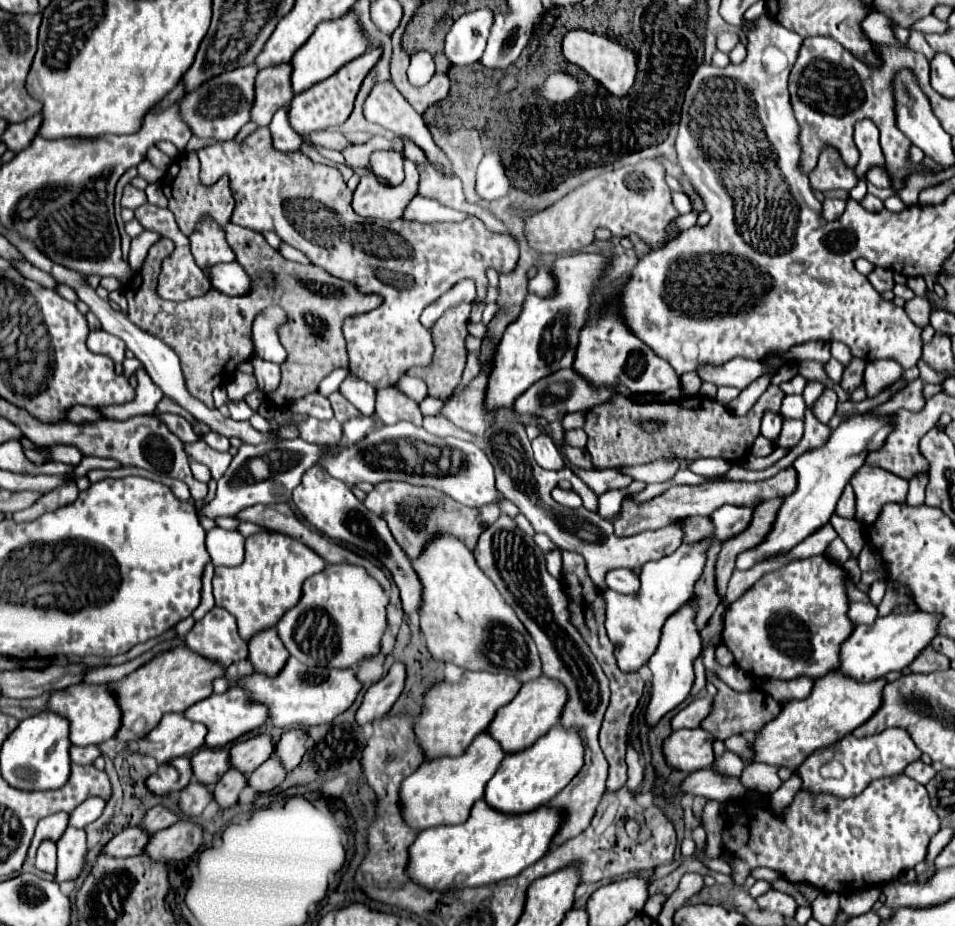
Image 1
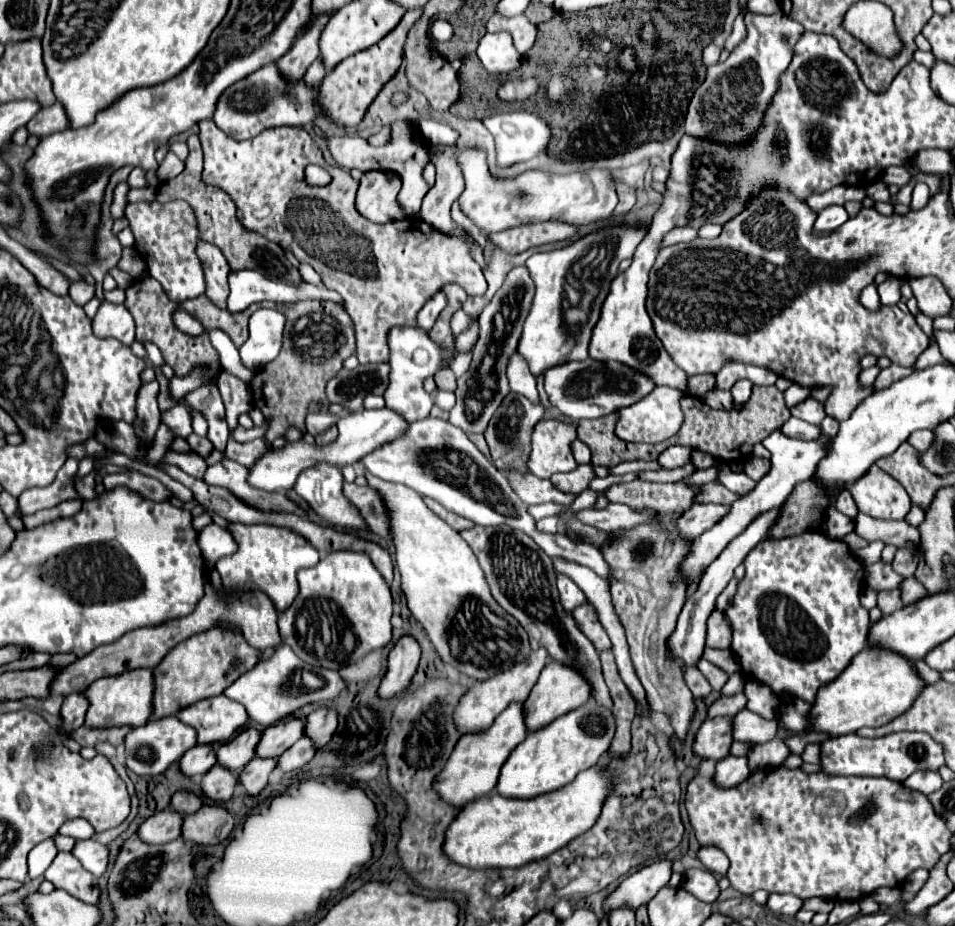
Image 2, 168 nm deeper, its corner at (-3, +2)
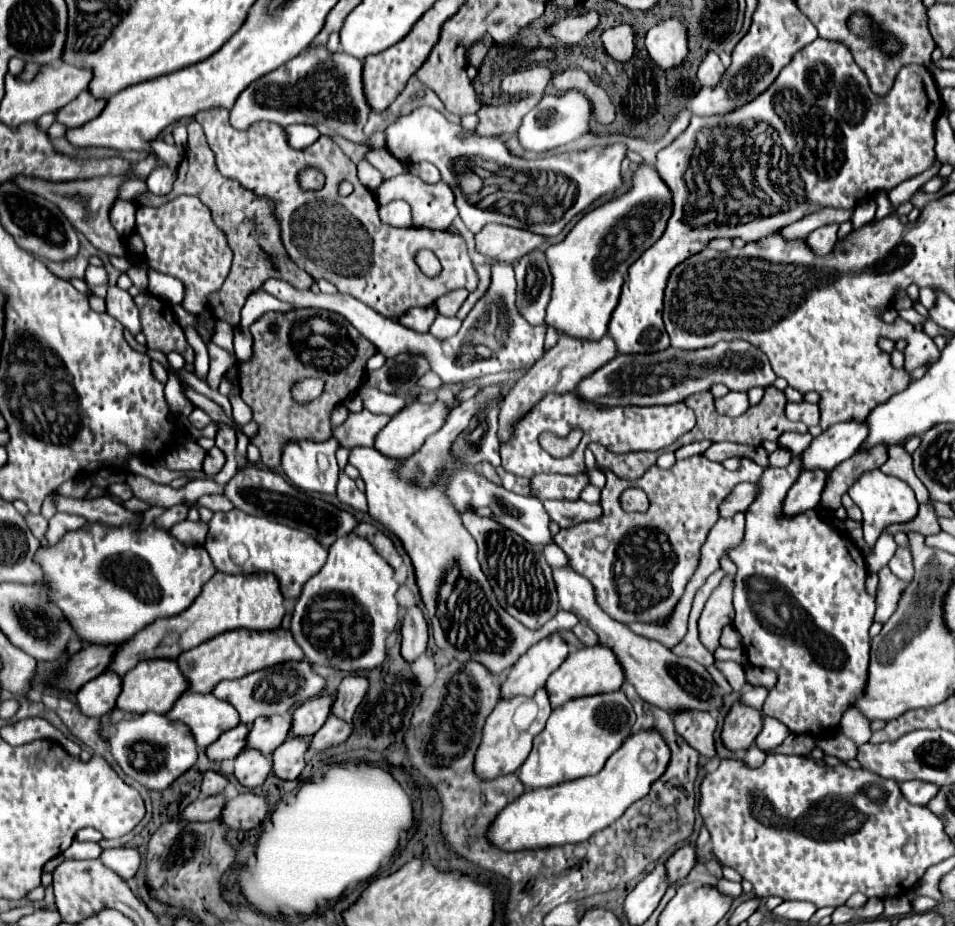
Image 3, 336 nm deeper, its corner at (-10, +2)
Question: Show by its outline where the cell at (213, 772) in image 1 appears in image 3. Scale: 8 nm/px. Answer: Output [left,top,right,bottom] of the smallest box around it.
[244,717,290,755]

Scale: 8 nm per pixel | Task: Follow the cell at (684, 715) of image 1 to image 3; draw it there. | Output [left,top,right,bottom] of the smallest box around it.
[738,687,768,709]

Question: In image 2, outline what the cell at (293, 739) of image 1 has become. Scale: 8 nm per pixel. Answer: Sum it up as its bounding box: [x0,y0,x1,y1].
[305,709,337,747]

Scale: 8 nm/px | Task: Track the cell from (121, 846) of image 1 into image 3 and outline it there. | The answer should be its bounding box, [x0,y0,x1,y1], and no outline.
[176,795,224,821]

